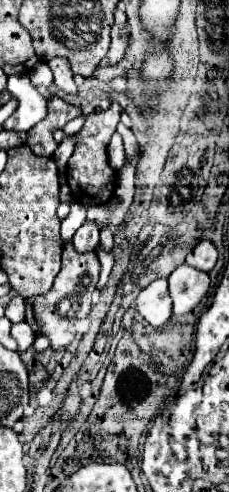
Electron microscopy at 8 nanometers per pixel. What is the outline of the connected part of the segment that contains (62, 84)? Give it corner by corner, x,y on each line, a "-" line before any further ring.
51,58
51,60
47,60
47,66
53,72
53,84
57,88
61,88
65,94
77,94
77,86
73,82
73,72
65,58

